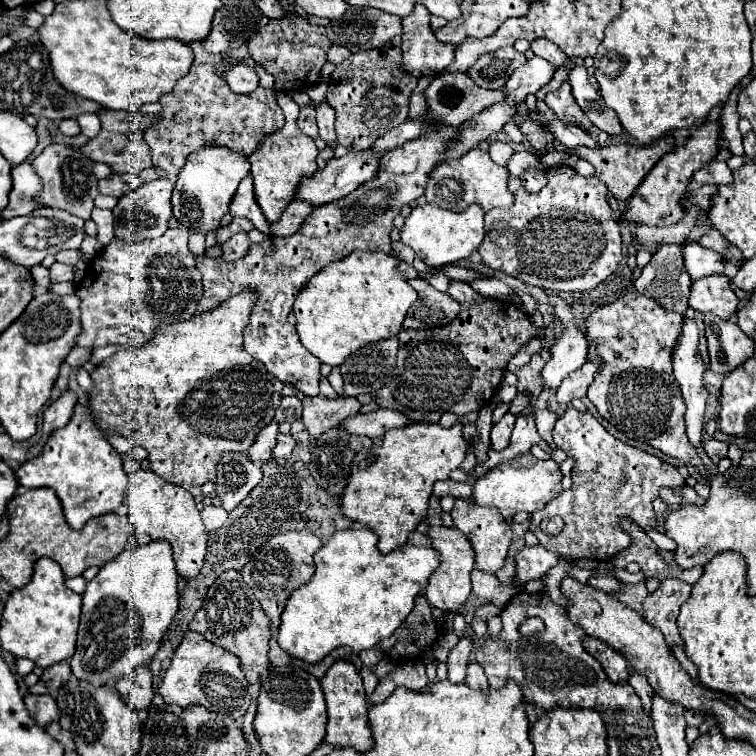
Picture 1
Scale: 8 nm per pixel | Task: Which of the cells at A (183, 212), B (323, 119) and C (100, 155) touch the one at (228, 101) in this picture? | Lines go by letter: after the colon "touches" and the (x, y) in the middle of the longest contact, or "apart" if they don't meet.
A: touches (208, 147)
B: apart
C: touches (145, 140)

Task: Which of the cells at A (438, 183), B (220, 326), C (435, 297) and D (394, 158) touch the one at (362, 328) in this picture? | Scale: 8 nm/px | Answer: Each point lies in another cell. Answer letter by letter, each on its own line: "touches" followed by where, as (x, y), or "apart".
A: apart
B: apart
C: touches (413, 302)
D: touches (336, 261)

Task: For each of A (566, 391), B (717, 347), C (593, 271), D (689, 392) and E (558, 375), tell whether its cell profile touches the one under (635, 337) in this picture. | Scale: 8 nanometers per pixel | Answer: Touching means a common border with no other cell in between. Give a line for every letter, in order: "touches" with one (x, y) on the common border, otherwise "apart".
A: touches (595, 374)
B: apart
C: apart
D: touches (680, 389)
E: touches (588, 342)

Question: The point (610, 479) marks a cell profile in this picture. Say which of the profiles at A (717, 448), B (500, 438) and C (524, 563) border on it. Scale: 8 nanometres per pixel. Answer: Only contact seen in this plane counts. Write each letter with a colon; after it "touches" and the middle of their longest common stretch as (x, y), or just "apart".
A: apart
B: apart
C: touches (549, 550)

